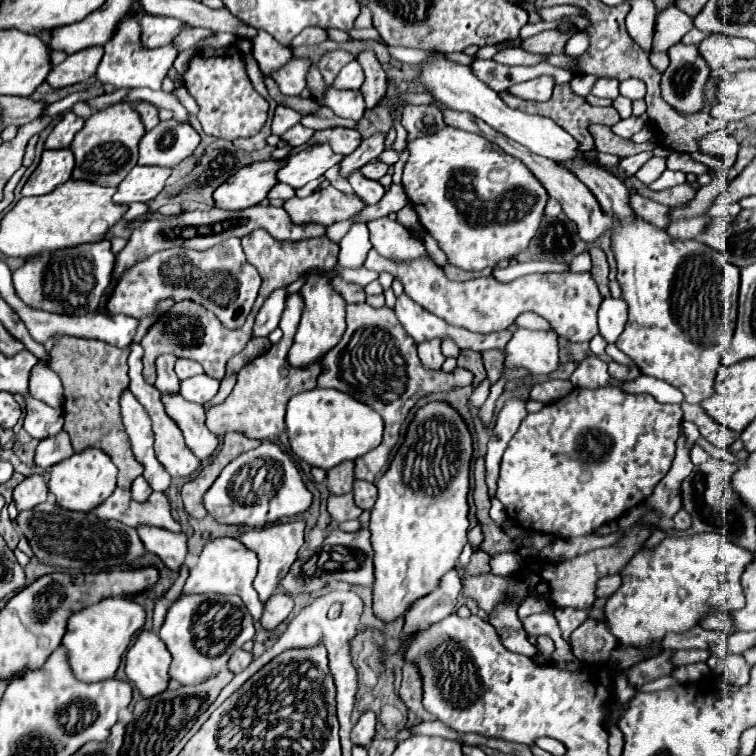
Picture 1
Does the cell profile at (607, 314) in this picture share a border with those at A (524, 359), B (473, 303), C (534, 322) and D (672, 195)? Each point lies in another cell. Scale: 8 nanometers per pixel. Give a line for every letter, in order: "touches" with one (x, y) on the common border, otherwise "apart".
A: apart
B: touches (597, 316)
C: apart
D: apart

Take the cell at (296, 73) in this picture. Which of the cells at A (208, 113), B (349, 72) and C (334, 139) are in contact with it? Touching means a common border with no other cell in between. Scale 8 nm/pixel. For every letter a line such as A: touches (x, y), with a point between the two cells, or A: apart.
A: apart
B: apart
C: apart

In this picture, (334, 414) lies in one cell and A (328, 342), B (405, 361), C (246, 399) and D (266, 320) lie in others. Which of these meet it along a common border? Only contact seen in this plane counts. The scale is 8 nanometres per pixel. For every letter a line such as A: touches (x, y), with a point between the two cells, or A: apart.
A: apart
B: touches (366, 405)
C: touches (288, 401)
D: apart

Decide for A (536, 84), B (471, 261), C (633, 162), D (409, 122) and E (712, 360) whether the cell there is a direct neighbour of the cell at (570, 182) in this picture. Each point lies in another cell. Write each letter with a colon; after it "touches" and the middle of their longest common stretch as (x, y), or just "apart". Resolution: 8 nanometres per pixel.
A: apart
B: touches (503, 151)
C: apart
D: touches (431, 105)
E: touches (591, 194)

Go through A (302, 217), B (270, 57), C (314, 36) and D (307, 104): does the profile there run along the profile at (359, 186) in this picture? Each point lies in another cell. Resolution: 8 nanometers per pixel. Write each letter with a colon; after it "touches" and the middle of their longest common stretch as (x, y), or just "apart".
A: touches (359, 198)
B: apart
C: apart
D: apart

